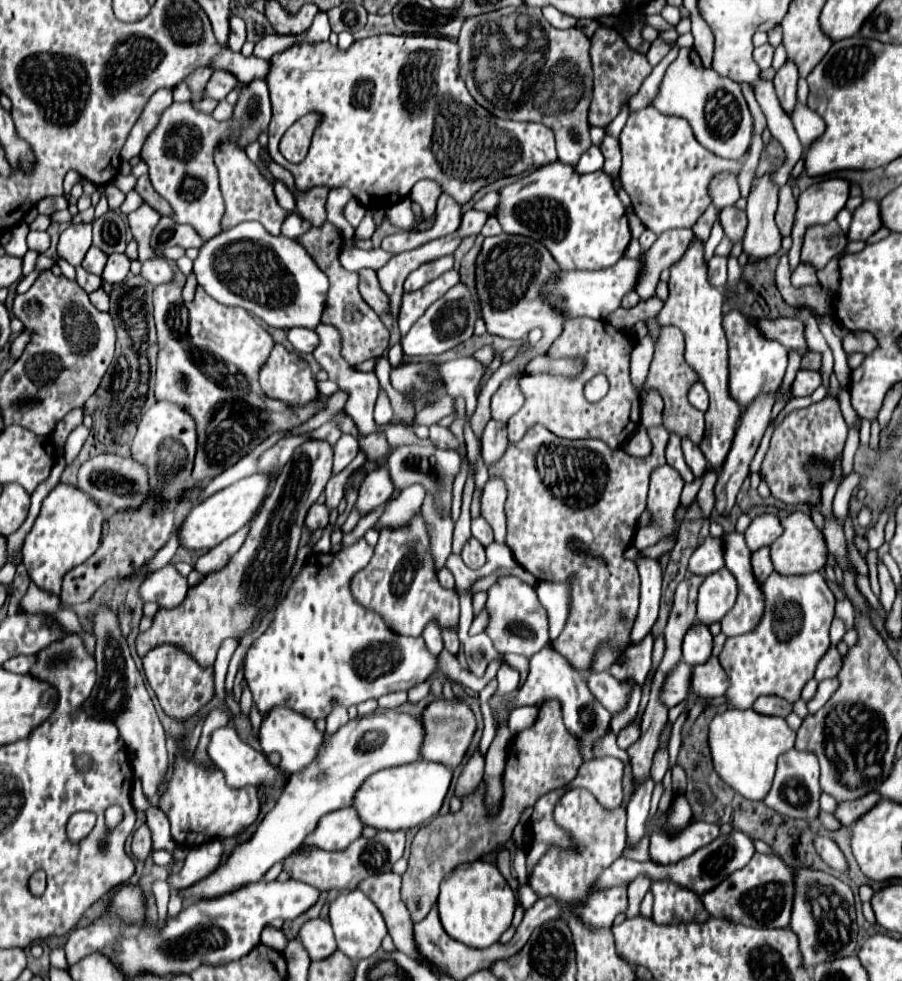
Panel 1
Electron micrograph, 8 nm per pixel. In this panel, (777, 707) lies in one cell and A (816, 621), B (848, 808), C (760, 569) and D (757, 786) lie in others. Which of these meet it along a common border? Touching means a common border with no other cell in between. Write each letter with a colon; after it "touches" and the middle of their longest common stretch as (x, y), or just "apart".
A: touches (772, 694)
B: apart
C: apart
D: touches (767, 715)

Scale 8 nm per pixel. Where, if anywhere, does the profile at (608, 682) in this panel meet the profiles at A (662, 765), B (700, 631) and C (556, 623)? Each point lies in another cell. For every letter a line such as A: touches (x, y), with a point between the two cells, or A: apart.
A: apart
B: apart
C: apart

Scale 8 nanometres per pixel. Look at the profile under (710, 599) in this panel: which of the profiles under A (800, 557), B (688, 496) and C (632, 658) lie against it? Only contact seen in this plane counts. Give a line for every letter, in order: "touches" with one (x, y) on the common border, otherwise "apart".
A: apart
B: apart
C: apart

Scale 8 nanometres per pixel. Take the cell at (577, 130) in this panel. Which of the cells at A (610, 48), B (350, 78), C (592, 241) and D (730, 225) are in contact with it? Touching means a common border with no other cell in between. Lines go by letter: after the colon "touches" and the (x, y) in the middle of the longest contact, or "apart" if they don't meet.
A: touches (592, 80)
B: touches (493, 113)
C: touches (566, 162)
D: apart

